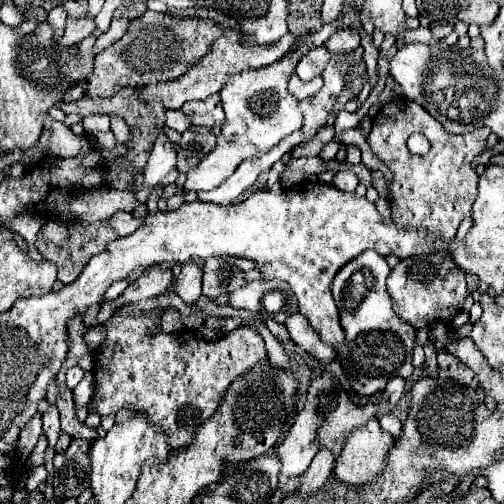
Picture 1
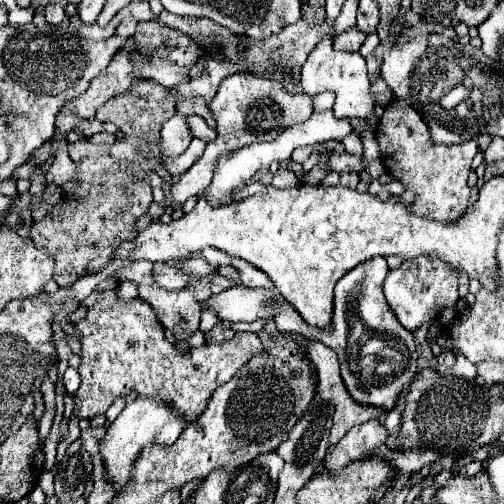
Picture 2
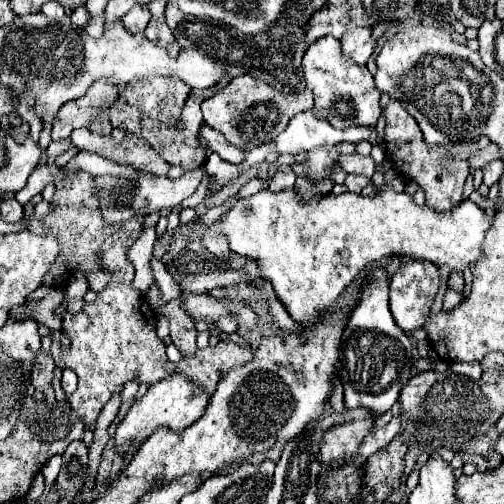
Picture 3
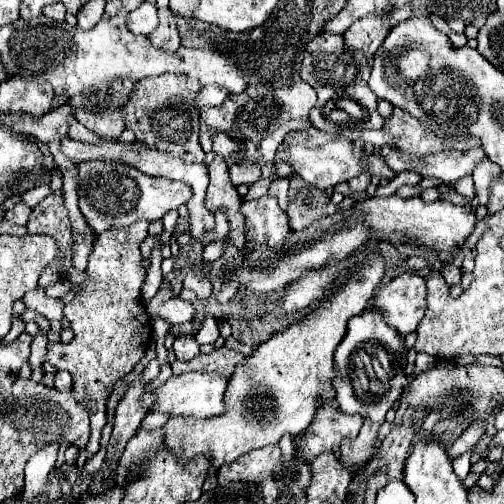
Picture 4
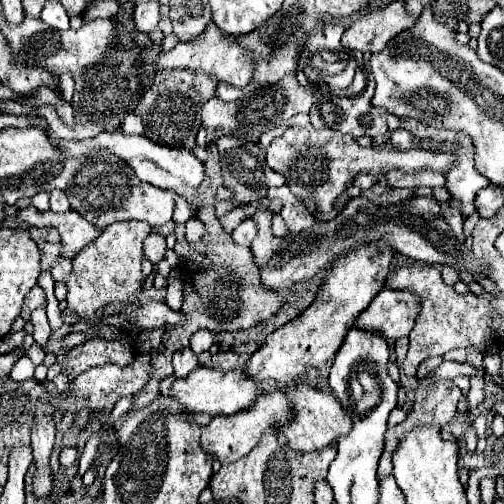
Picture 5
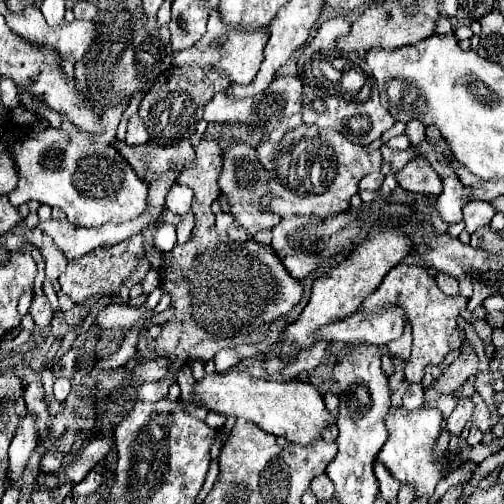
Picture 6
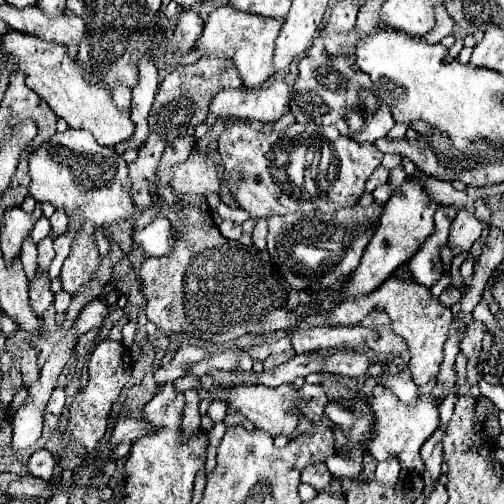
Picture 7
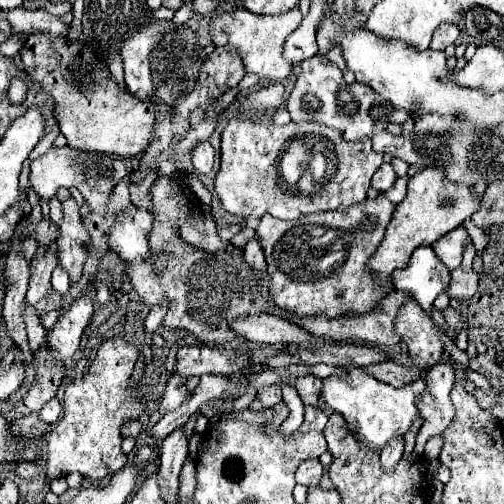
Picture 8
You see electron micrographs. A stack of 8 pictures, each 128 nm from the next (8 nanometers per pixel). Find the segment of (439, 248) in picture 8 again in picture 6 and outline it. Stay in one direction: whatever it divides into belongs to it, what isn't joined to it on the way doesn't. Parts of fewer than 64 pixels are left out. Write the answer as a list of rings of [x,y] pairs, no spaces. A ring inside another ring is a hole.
[[[468,202],[464,208],[462,208],[462,214],[464,214],[464,224],[466,224],[466,232],[468,234],[474,234],[478,228],[482,226],[488,226],[492,216],[496,214],[494,206],[488,204],[488,202]]]

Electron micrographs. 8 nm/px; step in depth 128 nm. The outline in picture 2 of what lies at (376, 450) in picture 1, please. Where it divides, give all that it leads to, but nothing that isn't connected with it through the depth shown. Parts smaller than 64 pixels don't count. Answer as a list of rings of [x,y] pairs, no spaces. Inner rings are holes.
[[[368,420],[356,428],[352,428],[334,448],[328,450],[324,458],[324,466],[334,472],[348,462],[364,460],[370,456],[370,452],[378,446],[382,446],[388,438],[386,428],[378,420]]]

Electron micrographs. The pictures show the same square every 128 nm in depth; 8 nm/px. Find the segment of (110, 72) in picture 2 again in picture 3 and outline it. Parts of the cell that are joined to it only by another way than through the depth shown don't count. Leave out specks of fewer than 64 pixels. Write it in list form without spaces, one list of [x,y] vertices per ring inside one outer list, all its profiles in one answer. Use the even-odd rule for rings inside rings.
[[[94,82],[88,92],[64,104],[58,112],[58,118],[54,120],[52,126],[52,140],[64,140],[70,138],[70,132],[74,128],[84,128],[88,126],[102,108],[112,106],[112,102],[118,98],[118,88],[108,84],[108,82]]]

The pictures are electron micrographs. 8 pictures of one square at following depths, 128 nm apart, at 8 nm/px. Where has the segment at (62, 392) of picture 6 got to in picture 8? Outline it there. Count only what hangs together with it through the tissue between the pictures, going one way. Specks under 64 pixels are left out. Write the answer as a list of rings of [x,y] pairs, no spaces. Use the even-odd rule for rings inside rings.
[[[52,398],[50,402],[46,402],[44,404],[44,408],[40,410],[40,418],[42,418],[42,422],[46,422],[46,424],[54,424],[56,420],[58,420],[58,416],[60,416],[60,402],[56,400],[56,398]]]

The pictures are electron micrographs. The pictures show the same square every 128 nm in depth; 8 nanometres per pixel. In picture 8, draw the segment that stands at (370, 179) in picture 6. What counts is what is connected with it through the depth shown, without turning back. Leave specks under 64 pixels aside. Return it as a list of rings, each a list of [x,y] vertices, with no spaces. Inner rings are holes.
[[[382,164],[376,174],[372,176],[372,188],[376,188],[378,192],[388,192],[396,182],[396,172],[394,172],[394,166],[392,164]]]

